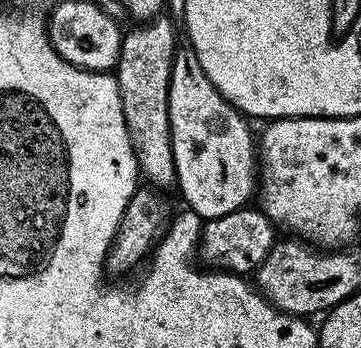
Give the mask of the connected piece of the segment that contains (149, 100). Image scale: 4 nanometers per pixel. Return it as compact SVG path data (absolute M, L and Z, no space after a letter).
M165 16L146 21L135 30L122 35L122 47L116 67L120 108L124 108L124 124L138 161L139 175L155 188L173 187L176 182L176 164L172 156L170 131L170 77L174 56L179 49L178 34Z

